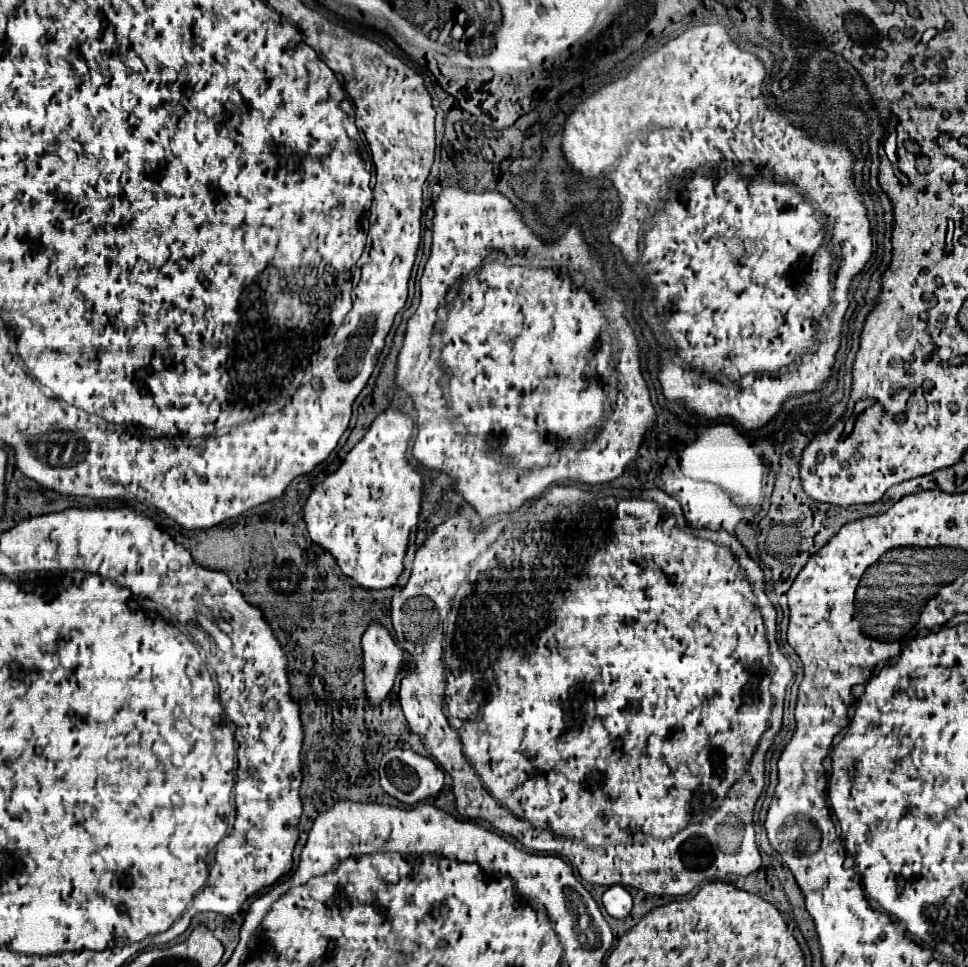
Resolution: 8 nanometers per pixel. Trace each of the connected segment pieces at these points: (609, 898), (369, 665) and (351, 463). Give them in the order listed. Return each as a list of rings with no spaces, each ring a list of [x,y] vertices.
[[[620,885],[608,887],[602,895],[602,903],[604,903],[604,909],[608,911],[608,915],[616,917],[616,919],[624,919],[632,909],[630,893]]]
[[[372,621],[362,637],[366,695],[378,705],[392,689],[394,677],[406,665],[404,651],[394,643],[388,629],[380,621]]]
[[[398,409],[380,413],[364,439],[346,455],[340,469],[314,485],[304,507],[310,539],[330,551],[342,573],[366,589],[392,587],[404,571],[402,559],[422,499],[422,477],[412,471],[406,459],[412,427],[414,421]]]

